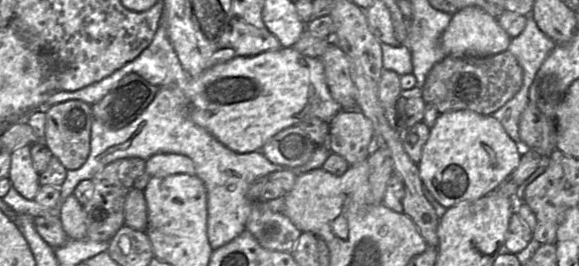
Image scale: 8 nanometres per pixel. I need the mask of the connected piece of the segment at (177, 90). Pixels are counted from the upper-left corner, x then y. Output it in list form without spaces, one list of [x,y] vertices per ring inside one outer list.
[[[162,17],[150,44],[135,59],[125,63],[119,69],[115,70],[113,73],[102,80],[85,86],[81,89],[75,91],[54,91],[47,96],[47,100],[44,103],[44,108],[67,100],[80,100],[88,103],[89,105],[93,105],[100,101],[121,78],[129,73],[138,74],[148,83],[156,87],[157,91],[153,100],[136,119],[120,129],[111,129],[102,122],[93,118],[91,125],[89,155],[82,166],[77,169],[67,170],[65,180],[59,187],[61,201],[65,200],[74,192],[75,187],[80,181],[84,179],[91,180],[98,171],[117,159],[137,157],[147,160],[152,155],[159,153],[185,155],[193,161],[196,175],[202,180],[206,188],[207,236],[211,248],[215,250],[238,237],[246,229],[246,221],[252,211],[252,203],[254,202],[248,199],[247,193],[250,184],[257,177],[268,176],[272,172],[284,170],[289,170],[295,175],[299,176],[311,170],[322,168],[323,164],[332,153],[332,151],[328,148],[328,145],[317,146],[314,153],[312,154],[311,159],[306,164],[299,167],[288,168],[271,163],[261,151],[253,151],[248,153],[237,153],[232,151],[219,142],[204,128],[198,126],[191,118],[189,102],[186,97],[186,87],[190,77],[182,68],[177,54],[174,51],[174,48],[168,37],[166,26],[164,22],[162,22]]]

